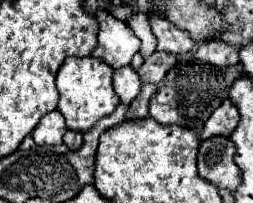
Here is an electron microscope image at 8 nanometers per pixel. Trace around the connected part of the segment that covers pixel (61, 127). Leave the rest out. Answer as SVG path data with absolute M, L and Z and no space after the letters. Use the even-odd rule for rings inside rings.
M57 110L45 114L39 124L35 126L33 130L33 140L35 144L43 146L43 144L49 144L49 146L55 146L55 144L63 144L63 134L67 132L65 128L65 122L61 118L61 114Z

